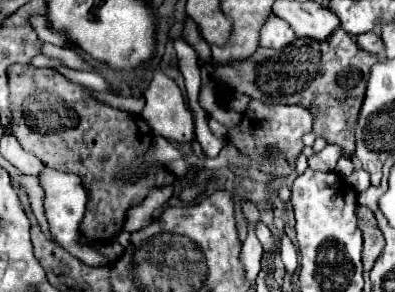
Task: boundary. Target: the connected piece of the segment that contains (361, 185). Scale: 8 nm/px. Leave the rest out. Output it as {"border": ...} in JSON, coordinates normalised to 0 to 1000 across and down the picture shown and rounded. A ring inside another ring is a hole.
{"border":[[[914,575],[899,582],[876,610],[876,620],[904,661],[924,654],[939,637],[934,596]]]}

